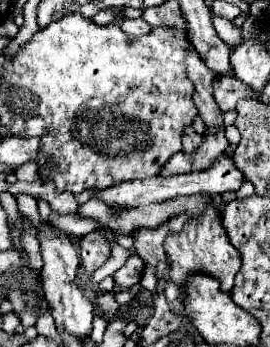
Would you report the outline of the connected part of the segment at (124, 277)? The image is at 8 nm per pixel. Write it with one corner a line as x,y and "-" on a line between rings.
133,253
133,255
129,255
127,263
125,263
119,271
113,273
113,279
115,279
116,284
119,284
119,281
121,281
121,283
123,281
123,284
121,285
125,285
125,287
129,285
129,288
131,288
141,281
141,273
143,273
143,269
145,269
143,261

